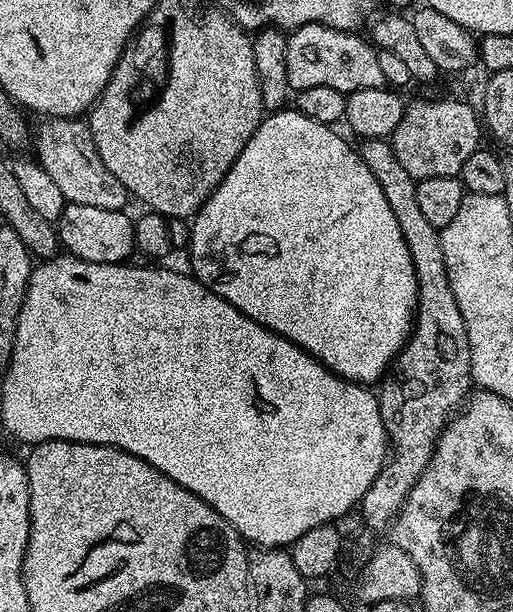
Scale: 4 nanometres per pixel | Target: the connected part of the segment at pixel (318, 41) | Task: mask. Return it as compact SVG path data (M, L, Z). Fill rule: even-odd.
M302 25L287 36L288 83L291 90L308 87L336 87L347 95L357 89L383 88L378 49L365 36L327 25Z

